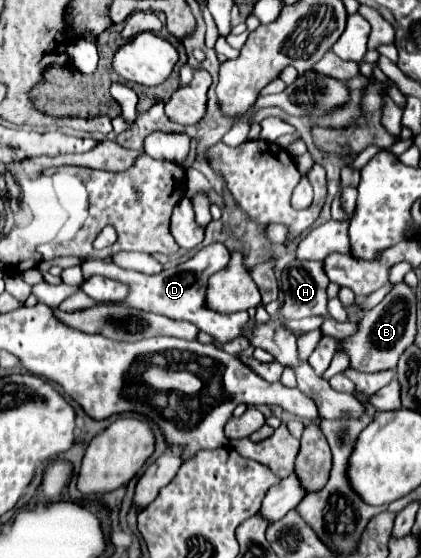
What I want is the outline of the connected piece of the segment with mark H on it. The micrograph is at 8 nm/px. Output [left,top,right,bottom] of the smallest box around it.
[282,260,328,318]

